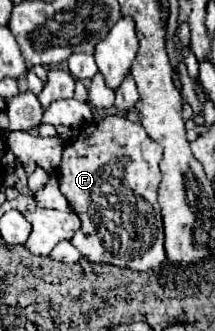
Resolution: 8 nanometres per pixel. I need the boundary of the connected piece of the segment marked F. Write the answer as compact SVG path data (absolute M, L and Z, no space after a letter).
M105 116L91 126L83 128L79 136L63 148L61 164L57 166L59 188L69 206L81 220L79 232L71 244L93 264L113 264L131 270L153 270L165 262L163 250L163 222L157 204L157 188L161 182L159 162L163 148L147 136L141 124L131 122L127 116Z

